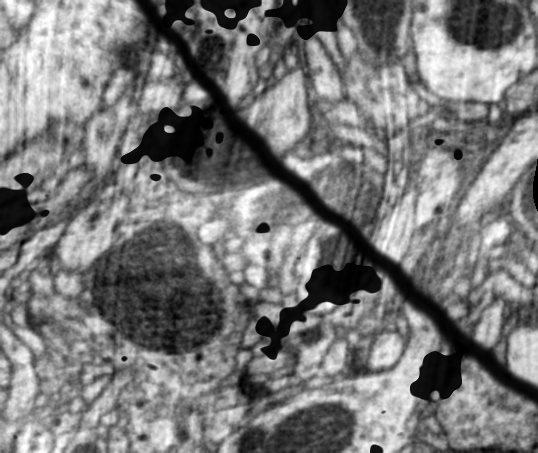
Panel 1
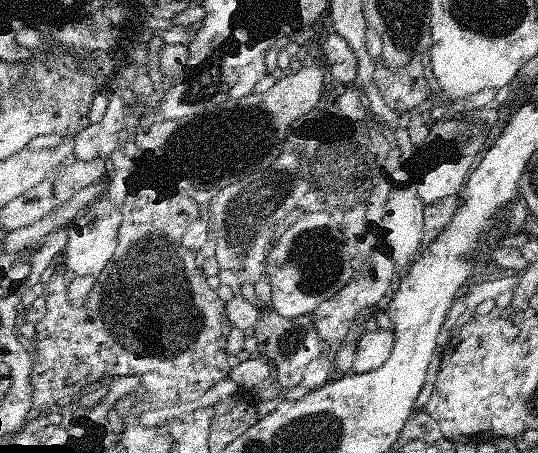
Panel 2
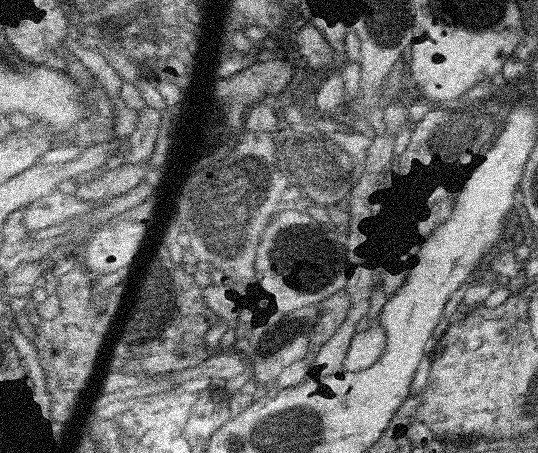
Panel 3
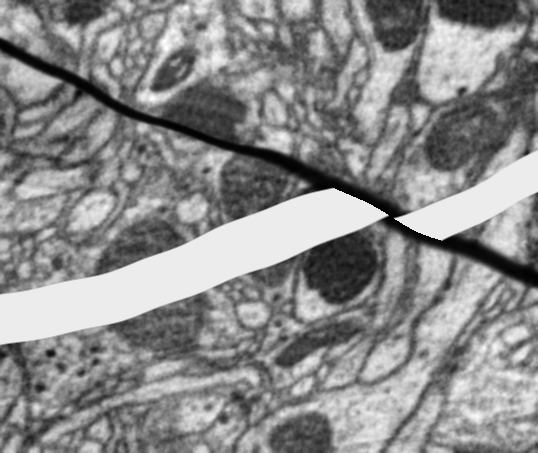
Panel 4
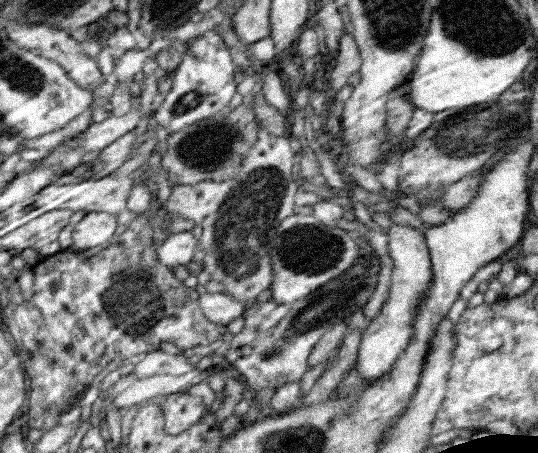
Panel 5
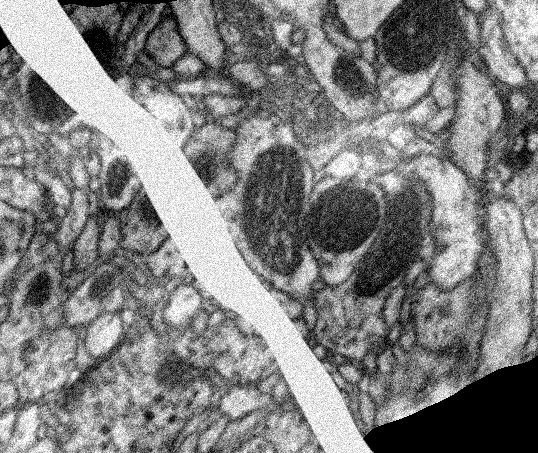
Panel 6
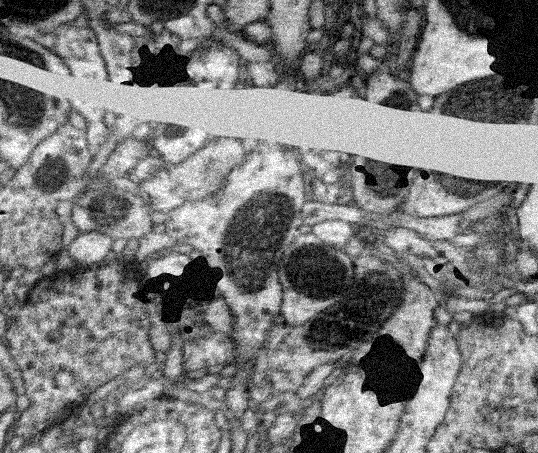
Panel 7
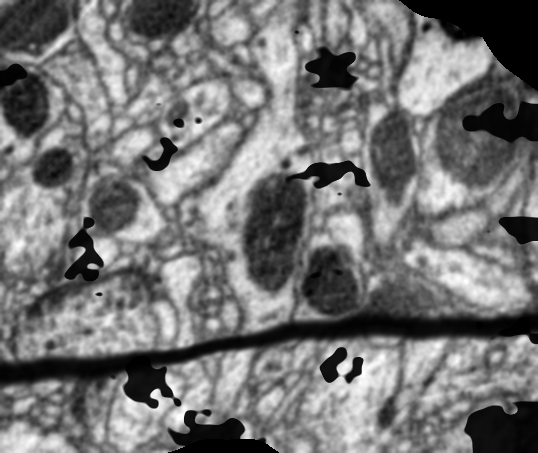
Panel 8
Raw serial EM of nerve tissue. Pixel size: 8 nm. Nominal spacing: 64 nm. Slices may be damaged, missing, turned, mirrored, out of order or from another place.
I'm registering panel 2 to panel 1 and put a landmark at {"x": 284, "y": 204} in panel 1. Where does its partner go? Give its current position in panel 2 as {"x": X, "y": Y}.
{"x": 257, "y": 201}

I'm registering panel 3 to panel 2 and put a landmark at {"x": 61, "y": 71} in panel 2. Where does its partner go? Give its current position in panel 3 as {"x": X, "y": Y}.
{"x": 89, "y": 84}

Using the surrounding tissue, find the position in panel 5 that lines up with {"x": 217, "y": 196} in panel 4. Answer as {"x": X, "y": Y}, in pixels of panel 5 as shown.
{"x": 206, "y": 238}

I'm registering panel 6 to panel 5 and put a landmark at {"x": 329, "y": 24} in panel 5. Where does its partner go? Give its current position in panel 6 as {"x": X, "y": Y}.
{"x": 244, "y": 9}

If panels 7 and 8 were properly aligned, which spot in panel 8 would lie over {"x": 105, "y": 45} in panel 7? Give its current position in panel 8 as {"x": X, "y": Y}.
{"x": 103, "y": 65}

